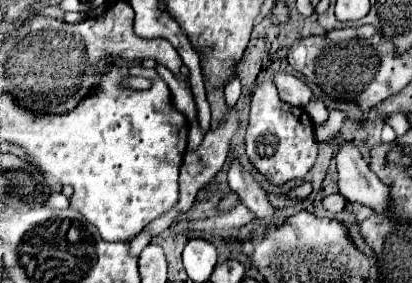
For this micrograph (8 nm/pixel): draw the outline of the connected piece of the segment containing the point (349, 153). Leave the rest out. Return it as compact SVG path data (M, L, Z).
M331 136L325 140L329 146L337 146L335 162L339 172L339 190L341 194L359 204L369 204L375 212L381 212L381 208L389 208L393 200L389 200L389 190L377 176L373 176L373 170L363 160L359 148L353 140L339 140L337 136Z

